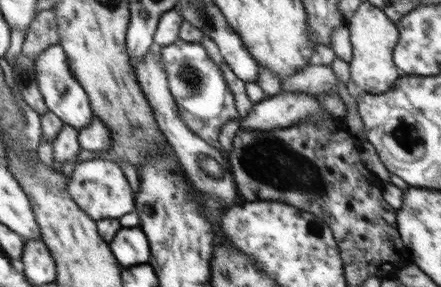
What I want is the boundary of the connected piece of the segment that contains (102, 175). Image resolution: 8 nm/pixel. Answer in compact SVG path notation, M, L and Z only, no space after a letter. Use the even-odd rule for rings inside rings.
M107 157L76 162L74 172L67 183L67 191L74 202L90 217L98 221L102 218L120 218L135 212L135 194L120 166Z

